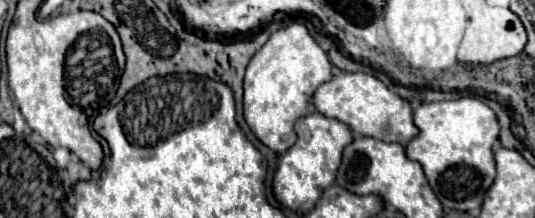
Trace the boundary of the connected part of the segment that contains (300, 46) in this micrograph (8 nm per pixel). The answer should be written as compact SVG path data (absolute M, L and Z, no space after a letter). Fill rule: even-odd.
M302 21L276 31L250 59L244 77L244 119L254 135L272 151L284 153L294 145L294 123L308 115L314 91L332 79L332 63Z

